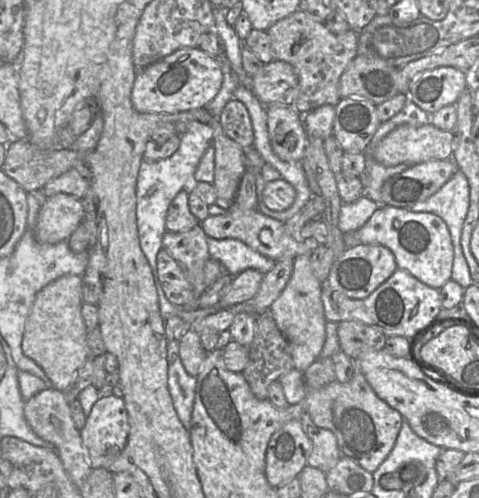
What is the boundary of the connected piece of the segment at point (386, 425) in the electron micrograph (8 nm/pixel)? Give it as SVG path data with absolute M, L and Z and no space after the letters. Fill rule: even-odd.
M357 368L350 382L336 380L319 389L307 388L303 403L306 417L334 433L341 455L352 458L370 473L390 454L402 427L403 416L377 396Z

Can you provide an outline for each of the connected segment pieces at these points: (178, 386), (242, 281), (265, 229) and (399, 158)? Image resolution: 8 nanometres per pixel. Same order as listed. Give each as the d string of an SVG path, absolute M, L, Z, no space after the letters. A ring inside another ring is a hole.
M177 340L167 342L168 390L178 418L190 431L197 380L186 372L182 364L179 343Z
M247 269L233 278L226 294L218 303L219 310L251 301L257 294L264 274L255 269Z
M259 210L254 211L227 211L227 214L220 216L208 216L201 222L201 226L210 238L214 239L237 239L263 256L274 260L295 259L299 255L312 254L319 245L312 238L304 241L295 240L284 226L284 223L271 217L263 215Z
M432 123L414 127L401 125L391 131L372 152L372 157L386 167L399 164L417 165L432 160L452 159L455 146L454 131L440 130Z

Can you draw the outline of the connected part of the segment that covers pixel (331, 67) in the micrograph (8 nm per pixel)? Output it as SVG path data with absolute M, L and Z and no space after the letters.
M302 10L285 17L267 30L273 59L290 64L298 77L298 95L293 107L303 117L323 105L336 106L339 102L339 81L349 63L357 56L358 33L351 29L335 35L328 31L324 22L312 19Z

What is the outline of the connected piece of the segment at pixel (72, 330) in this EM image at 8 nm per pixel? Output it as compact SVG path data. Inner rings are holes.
M64 275L45 287L35 296L29 311L22 339L23 353L35 361L53 384L64 391L78 370L88 359L87 327L81 314L83 278Z

